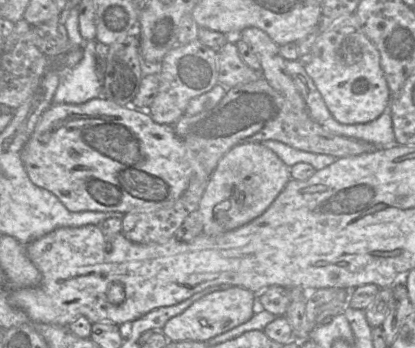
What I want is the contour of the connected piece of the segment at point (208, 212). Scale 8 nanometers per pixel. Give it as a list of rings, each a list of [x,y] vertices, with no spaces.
[[[244,143],[231,148],[219,160],[199,203],[203,233],[216,236],[262,215],[291,180],[290,169],[262,143]]]

